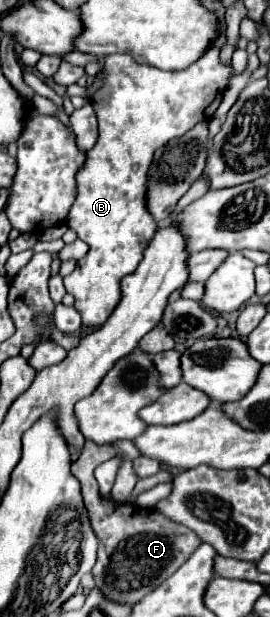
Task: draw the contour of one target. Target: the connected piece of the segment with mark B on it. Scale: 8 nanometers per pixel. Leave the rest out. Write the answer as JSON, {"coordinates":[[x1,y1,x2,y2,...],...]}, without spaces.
{"coordinates":[[211,45,201,59,181,71,159,71,149,65,139,65,125,55,109,55,105,59,105,83,91,97,99,121,99,139,95,147,87,153,87,161,77,173,79,195,67,217,67,227,89,245,89,253,77,263,75,271,63,279,67,293,75,297,75,307,81,313,83,325,101,327,103,321,109,319,109,313,113,313,117,301,121,299,121,277,137,269,145,245,153,239,157,231,157,221,149,217,147,209,147,171,151,167,155,149,175,137,181,137,193,125,207,119,209,107,213,117,219,103,223,101,223,93,231,77,233,67,221,63,217,45]]}

